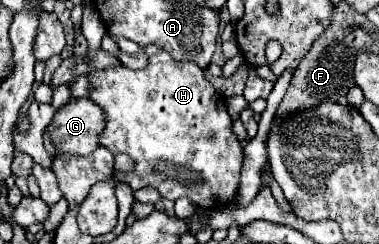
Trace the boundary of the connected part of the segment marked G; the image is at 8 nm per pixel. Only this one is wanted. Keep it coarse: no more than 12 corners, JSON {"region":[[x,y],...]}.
{"region":[[91,99],[63,105],[47,127],[57,153],[91,155],[105,129]]}

